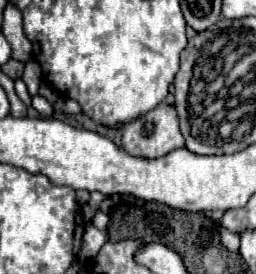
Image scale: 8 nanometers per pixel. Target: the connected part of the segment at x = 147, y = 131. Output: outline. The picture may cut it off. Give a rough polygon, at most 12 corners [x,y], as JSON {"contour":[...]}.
{"contour":[[176,109],[130,121],[122,149],[158,159],[184,147]]}

